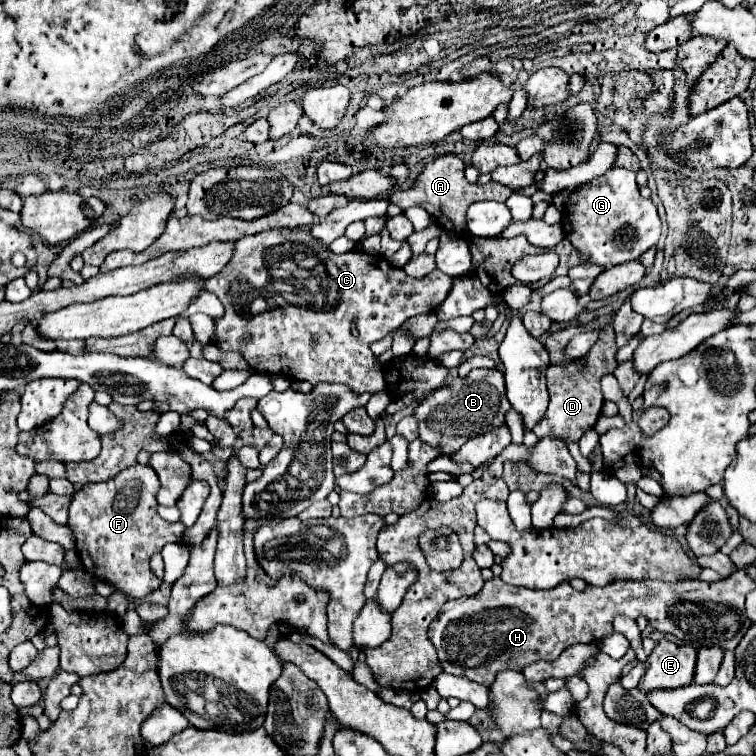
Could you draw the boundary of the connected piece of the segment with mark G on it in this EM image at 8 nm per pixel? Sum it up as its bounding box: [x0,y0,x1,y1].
[561,167,661,267]

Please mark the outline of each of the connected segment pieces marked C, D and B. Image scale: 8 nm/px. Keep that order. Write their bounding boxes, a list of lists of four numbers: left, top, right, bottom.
[[203,229,451,395],[533,315,617,441],[413,369,509,455]]

